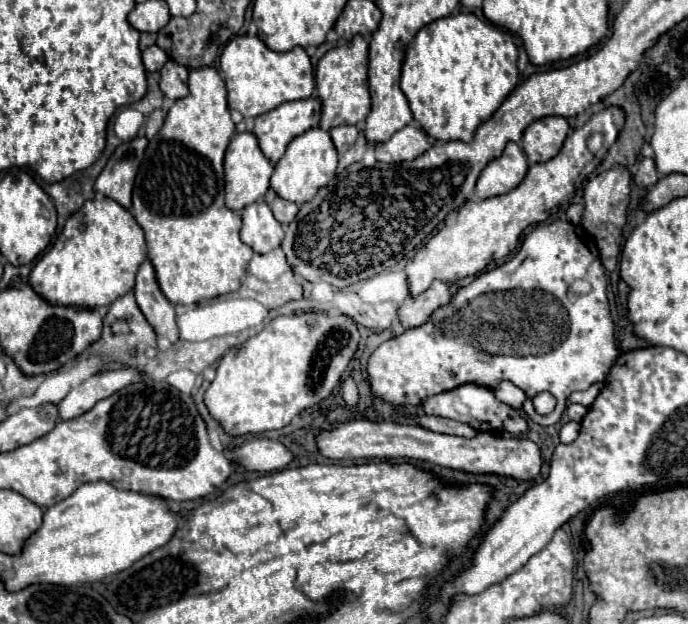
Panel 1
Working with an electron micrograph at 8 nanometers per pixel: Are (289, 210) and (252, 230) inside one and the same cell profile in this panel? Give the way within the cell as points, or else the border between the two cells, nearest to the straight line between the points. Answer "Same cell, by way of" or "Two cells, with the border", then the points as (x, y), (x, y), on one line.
Two cells, with the border (269, 201), (271, 211), (273, 212), (275, 219), (277, 219), (279, 223), (282, 223), (282, 226), (284, 226)

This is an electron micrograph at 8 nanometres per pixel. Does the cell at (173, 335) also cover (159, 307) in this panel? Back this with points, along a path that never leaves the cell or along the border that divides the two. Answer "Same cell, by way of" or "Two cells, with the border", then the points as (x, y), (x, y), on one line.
Same cell, by way of (169, 314)

